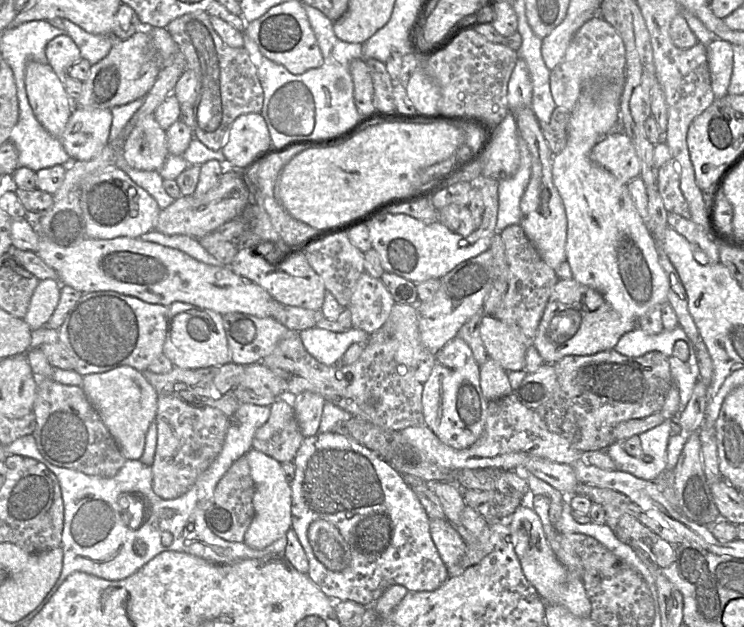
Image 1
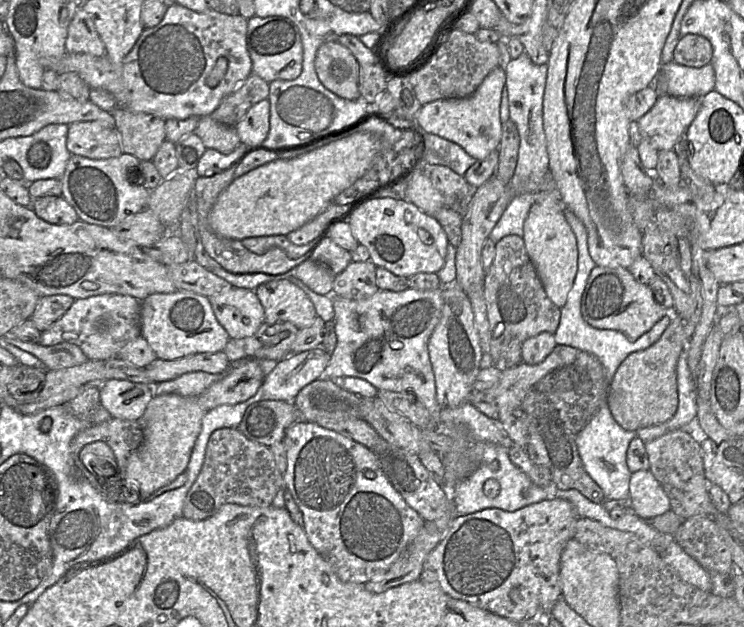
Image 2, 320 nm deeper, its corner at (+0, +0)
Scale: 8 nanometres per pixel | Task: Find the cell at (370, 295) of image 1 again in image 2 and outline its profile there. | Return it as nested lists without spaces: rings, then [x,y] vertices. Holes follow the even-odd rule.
[[[371,260],[351,262],[335,276],[332,294],[346,299],[362,300],[378,291],[376,266]]]

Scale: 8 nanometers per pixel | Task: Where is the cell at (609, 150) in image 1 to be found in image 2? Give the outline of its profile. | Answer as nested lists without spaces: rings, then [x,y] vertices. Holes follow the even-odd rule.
[[[666,93],[660,94],[654,106],[636,121],[634,125],[635,134],[647,138],[658,151],[675,149],[697,115],[700,99],[679,98]]]

